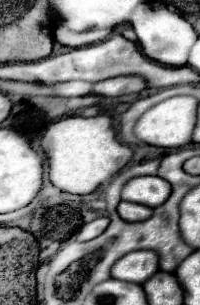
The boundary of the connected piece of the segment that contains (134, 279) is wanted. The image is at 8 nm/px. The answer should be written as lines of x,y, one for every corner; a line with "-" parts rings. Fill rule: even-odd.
131,251
125,257
115,261
115,265
111,269
111,277
119,279
119,281
129,281
129,283
143,283
157,271
159,271
157,253

